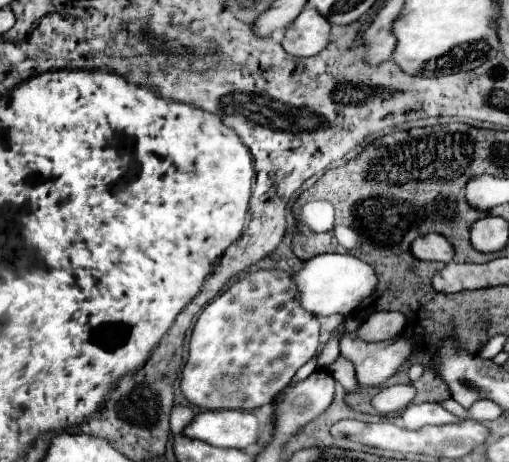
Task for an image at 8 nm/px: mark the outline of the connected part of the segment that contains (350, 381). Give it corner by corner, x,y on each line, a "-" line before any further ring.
340,356
328,370
344,386
344,390
354,390
358,386
358,382
356,382
356,376
354,376
354,368
350,368
348,364
350,362

